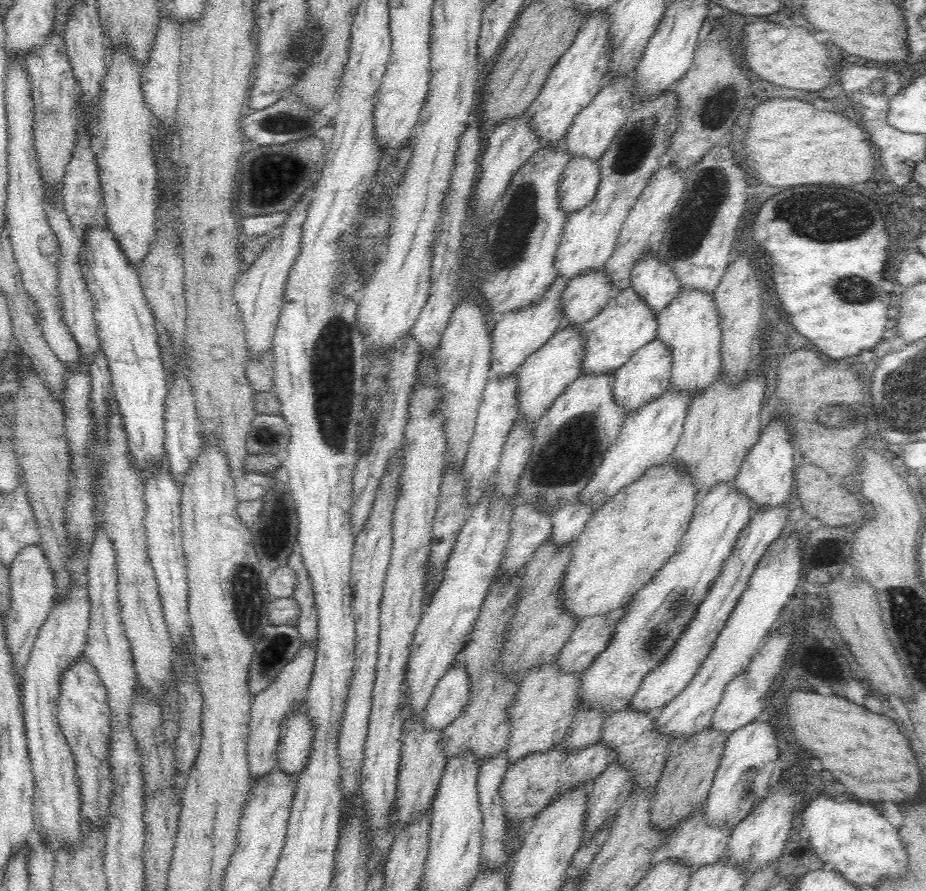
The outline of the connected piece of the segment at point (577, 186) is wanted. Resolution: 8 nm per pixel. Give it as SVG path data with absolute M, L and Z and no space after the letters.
M584 157L570 159L567 163L558 182L558 205L566 218L592 202L601 179L598 168L599 163Z

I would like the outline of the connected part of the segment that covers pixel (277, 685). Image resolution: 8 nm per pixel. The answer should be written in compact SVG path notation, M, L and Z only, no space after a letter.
M301 645L296 656L278 673L276 680L270 686L253 698L248 716L248 734L246 734L246 761L248 761L248 775L250 775L250 788L262 777L276 770L276 746L278 746L278 734L280 724L292 708L305 698L311 672L316 660L316 651L312 647Z

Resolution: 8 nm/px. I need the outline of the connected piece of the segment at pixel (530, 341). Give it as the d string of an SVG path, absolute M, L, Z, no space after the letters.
M558 277L552 286L544 293L542 300L532 304L525 311L506 313L492 328L491 333L491 370L490 376L503 379L505 376L517 373L524 365L528 356L532 356L551 340L563 324L562 311L558 309L560 296L567 284L562 277Z

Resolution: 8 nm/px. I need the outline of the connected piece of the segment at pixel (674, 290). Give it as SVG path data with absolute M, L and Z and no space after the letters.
M644 255L632 269L631 287L644 299L648 310L659 317L681 291L672 268L654 255Z

